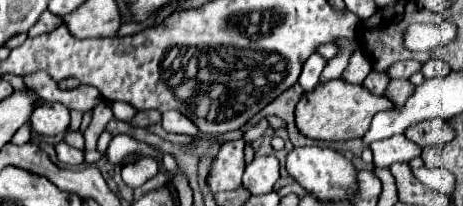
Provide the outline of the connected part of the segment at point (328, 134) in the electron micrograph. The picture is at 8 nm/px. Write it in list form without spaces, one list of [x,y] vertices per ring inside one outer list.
[[[339,77],[317,85],[309,93],[303,93],[295,109],[295,121],[297,121],[297,129],[305,137],[323,139],[323,141],[347,141],[347,139],[363,137],[369,131],[371,119],[379,111],[385,111],[391,107],[393,103],[387,97],[377,97],[371,91],[365,91],[363,85],[353,85]]]

